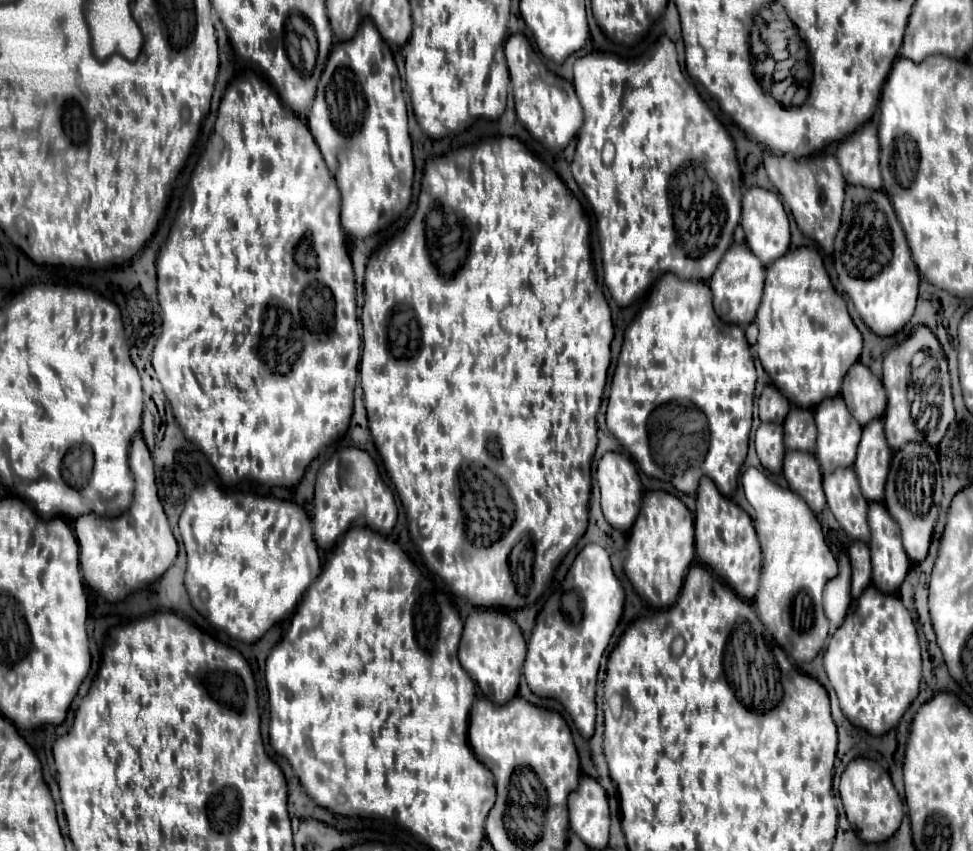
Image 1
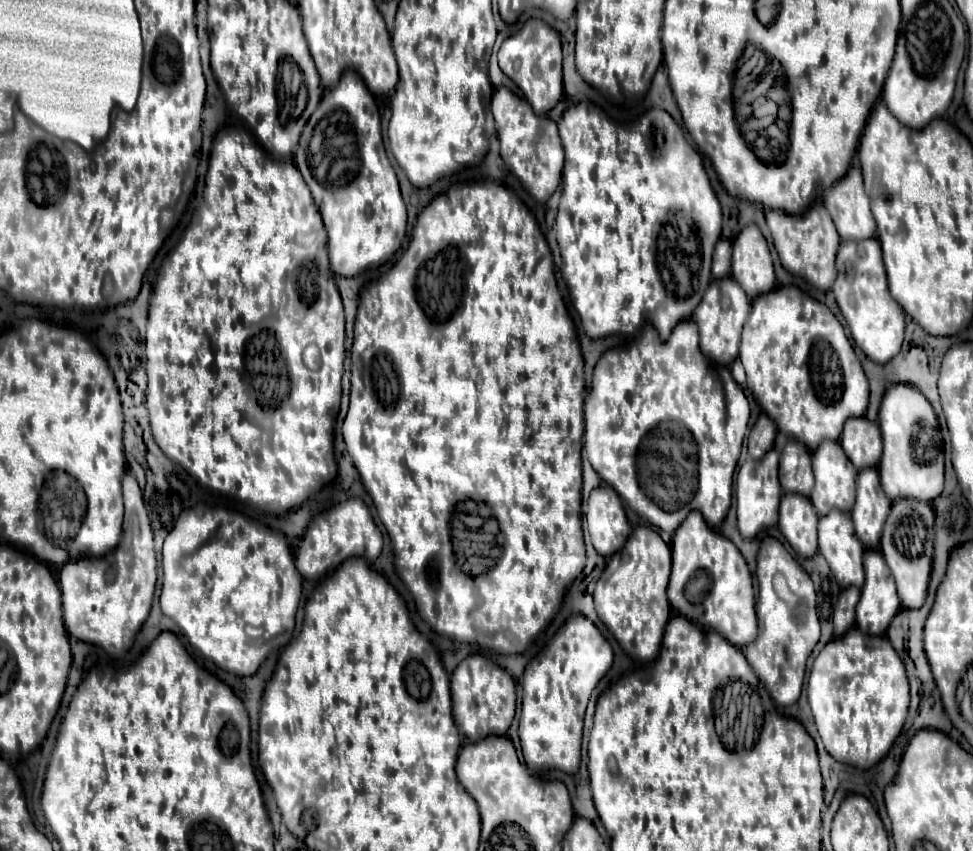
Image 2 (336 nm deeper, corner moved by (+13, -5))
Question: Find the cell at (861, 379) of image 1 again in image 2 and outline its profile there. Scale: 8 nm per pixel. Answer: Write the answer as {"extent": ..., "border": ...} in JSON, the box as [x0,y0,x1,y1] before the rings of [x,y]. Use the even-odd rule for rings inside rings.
{"extent":[841,418,881,470],"border":[[[849,418],[841,434],[841,446],[857,470],[875,468],[881,460],[881,432],[867,418]]]}

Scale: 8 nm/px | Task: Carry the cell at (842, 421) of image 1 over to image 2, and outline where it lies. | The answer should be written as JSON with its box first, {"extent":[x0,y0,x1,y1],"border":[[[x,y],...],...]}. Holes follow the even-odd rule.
{"extent":[811,442,857,516],"border":[[[825,442],[825,446],[819,446],[813,452],[813,474],[815,488],[811,504],[817,514],[825,516],[833,508],[851,512],[855,504],[857,470],[853,470],[853,464],[845,458],[839,442]]]}

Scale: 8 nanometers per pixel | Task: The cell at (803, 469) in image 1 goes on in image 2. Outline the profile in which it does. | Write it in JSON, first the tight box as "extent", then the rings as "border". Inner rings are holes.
{"extent":[779,494,817,558],"border":[[[785,494],[785,498],[781,498],[779,530],[803,558],[813,558],[817,554],[817,520],[809,498],[799,494]]]}

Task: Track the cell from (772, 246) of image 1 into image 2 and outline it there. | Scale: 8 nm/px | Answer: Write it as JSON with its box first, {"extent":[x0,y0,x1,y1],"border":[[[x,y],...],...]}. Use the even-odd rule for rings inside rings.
{"extent":[731,224,775,300],"border":[[[755,224],[743,228],[733,242],[731,278],[753,300],[775,288],[775,272],[769,246]]]}

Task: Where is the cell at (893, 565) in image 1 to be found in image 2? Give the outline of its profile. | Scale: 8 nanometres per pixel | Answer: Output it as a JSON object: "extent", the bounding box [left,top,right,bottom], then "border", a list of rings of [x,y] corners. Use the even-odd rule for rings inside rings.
{"extent":[857,550,901,636],"border":[[[877,550],[865,552],[865,586],[861,588],[861,600],[857,604],[857,628],[865,636],[883,636],[893,620],[893,616],[901,610],[901,602],[895,590],[893,576],[889,574],[889,568],[885,566],[885,560]]]}

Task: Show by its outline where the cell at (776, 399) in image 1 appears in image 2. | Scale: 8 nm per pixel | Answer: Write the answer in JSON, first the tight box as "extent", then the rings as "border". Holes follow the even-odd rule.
{"extent":[747,414,777,460],"border":[[[761,414],[757,418],[757,422],[753,424],[749,438],[747,438],[747,450],[751,454],[751,458],[759,460],[765,456],[765,452],[769,452],[773,448],[773,440],[777,434],[777,426],[773,426],[773,420],[765,414]]]}

